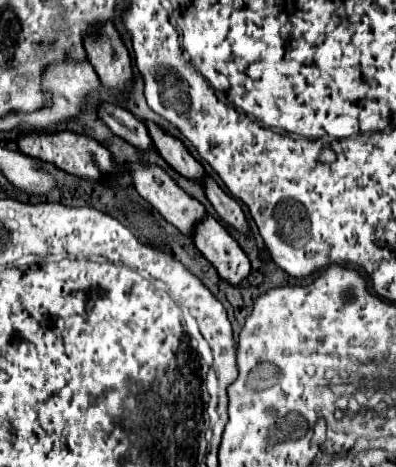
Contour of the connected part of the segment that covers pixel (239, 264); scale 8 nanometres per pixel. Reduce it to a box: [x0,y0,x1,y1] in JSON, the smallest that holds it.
[191,213,251,285]

